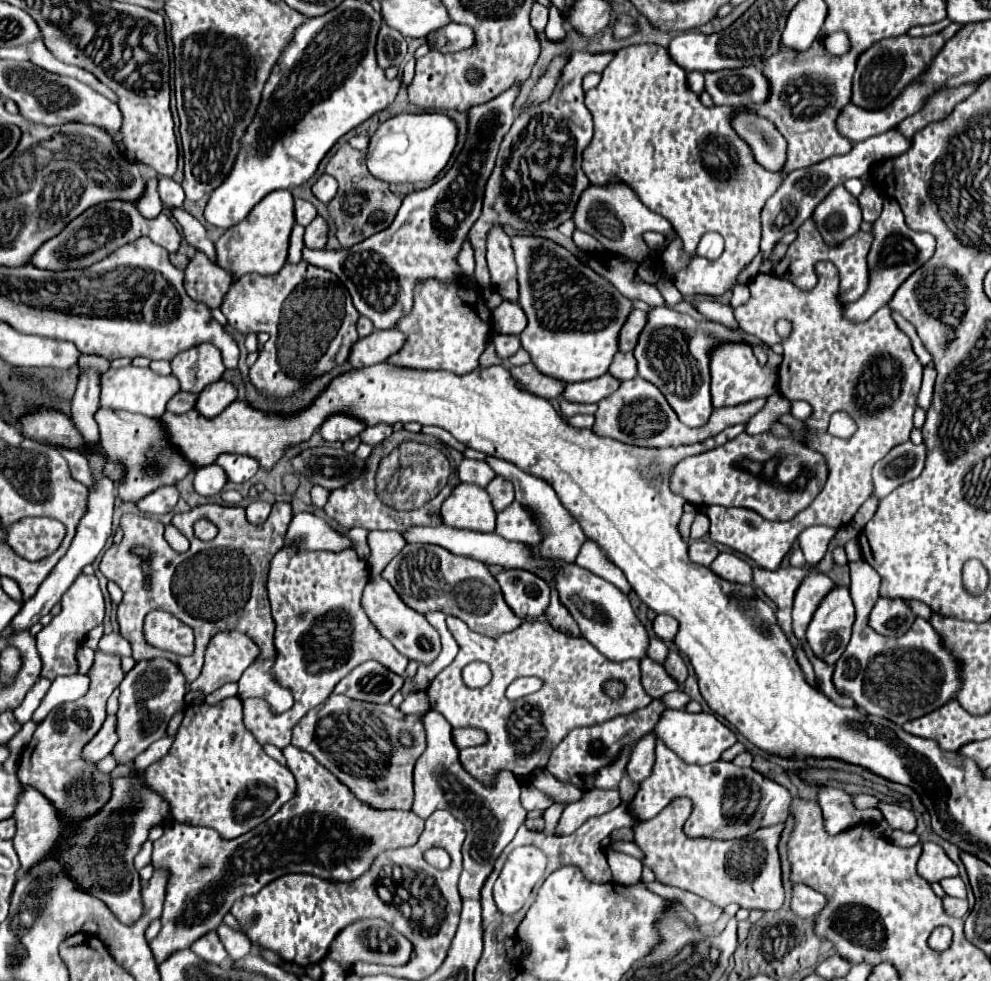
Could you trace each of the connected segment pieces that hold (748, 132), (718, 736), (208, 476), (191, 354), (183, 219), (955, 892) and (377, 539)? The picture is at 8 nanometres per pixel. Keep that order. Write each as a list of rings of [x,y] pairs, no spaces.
[[[740,111],[732,119],[732,127],[738,131],[738,135],[742,135],[750,143],[758,163],[762,163],[770,171],[782,169],[784,163],[782,137],[770,121],[750,111]]]
[[[666,709],[660,715],[660,721],[656,723],[654,733],[668,749],[672,749],[684,763],[690,763],[690,765],[708,765],[710,761],[718,761],[722,751],[726,751],[736,743],[736,735],[726,725],[722,725],[716,719],[716,715],[704,713],[704,711],[688,713],[684,709]]]
[[[206,465],[196,469],[194,477],[194,491],[202,497],[212,497],[222,491],[226,485],[226,473],[216,465]]]
[[[212,343],[190,347],[176,355],[172,361],[172,373],[180,381],[180,391],[200,393],[206,385],[218,381],[224,373],[220,351]]]
[[[172,209],[172,213],[182,227],[183,238],[198,251],[204,251],[210,257],[210,261],[214,261],[214,243],[206,239],[206,229],[200,225],[200,221],[186,213],[184,209]]]
[[[948,877],[948,879],[942,879],[940,885],[942,885],[942,889],[946,891],[946,895],[958,897],[958,899],[966,899],[966,887],[964,887],[964,883],[962,883],[960,877]]]
[[[372,531],[368,533],[368,545],[370,545],[370,567],[372,575],[380,575],[380,571],[400,553],[400,549],[406,545],[404,537],[394,531]]]

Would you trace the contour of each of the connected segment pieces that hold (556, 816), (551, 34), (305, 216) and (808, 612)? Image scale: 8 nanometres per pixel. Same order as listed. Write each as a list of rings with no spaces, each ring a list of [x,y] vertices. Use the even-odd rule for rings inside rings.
[[[554,803],[544,811],[543,814],[543,818],[545,821],[544,832],[548,834],[554,833],[565,806],[566,806],[565,803]]]
[[[550,5],[548,9],[550,9],[550,17],[548,17],[548,25],[546,25],[546,35],[552,41],[560,41],[564,37],[564,19],[562,19],[562,13],[554,5]]]
[[[298,199],[296,205],[294,205],[294,215],[296,215],[296,223],[300,223],[300,225],[306,227],[316,217],[316,209],[314,209],[312,203]]]
[[[810,575],[810,579],[806,579],[806,583],[802,583],[802,587],[798,589],[798,595],[794,599],[794,611],[792,611],[792,629],[796,635],[800,635],[800,639],[804,639],[806,627],[814,611],[818,609],[822,599],[828,595],[828,591],[832,591],[834,587],[836,585],[830,577]]]

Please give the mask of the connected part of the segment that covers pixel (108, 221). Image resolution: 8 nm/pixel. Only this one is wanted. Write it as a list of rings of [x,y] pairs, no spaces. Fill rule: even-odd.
[[[104,201],[104,203],[98,203],[90,209],[86,209],[82,215],[78,215],[78,219],[70,221],[68,227],[62,229],[62,233],[58,233],[54,239],[46,241],[34,253],[34,259],[30,259],[30,263],[36,267],[42,267],[42,269],[88,267],[90,263],[96,263],[98,259],[104,259],[106,255],[110,255],[110,251],[116,251],[118,247],[132,243],[132,239],[138,239],[142,235],[150,237],[156,245],[164,247],[170,253],[178,251],[180,241],[182,241],[176,225],[164,213],[160,213],[154,219],[146,219],[128,201]]]

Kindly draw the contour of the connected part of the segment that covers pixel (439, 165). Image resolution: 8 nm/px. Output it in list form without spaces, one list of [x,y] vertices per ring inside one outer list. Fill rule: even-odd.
[[[440,113],[396,115],[380,123],[366,149],[366,167],[370,175],[386,183],[432,181],[448,163],[456,145],[456,125]]]

